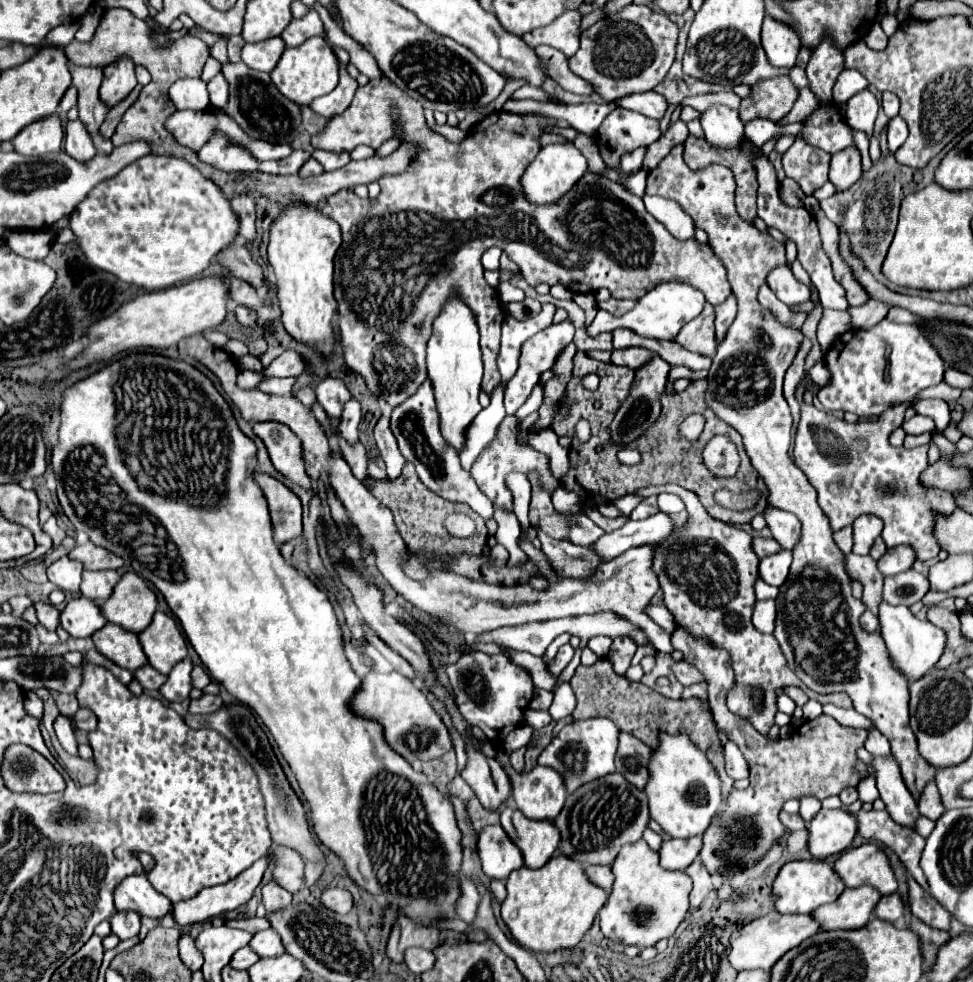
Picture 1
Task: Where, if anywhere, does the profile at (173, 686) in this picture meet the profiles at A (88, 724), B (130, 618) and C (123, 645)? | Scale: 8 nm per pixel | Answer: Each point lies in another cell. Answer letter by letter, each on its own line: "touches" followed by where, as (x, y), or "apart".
A: apart
B: apart
C: apart

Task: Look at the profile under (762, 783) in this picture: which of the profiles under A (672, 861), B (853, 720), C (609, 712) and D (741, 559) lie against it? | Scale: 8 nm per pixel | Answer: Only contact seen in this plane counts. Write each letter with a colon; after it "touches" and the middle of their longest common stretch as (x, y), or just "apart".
A: touches (700, 847)
B: touches (841, 723)
C: touches (712, 715)
D: touches (733, 674)

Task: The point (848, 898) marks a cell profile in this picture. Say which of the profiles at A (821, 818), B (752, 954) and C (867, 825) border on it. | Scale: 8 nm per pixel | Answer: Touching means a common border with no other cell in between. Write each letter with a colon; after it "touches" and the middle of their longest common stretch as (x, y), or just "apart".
A: apart
B: touches (816, 920)
C: apart

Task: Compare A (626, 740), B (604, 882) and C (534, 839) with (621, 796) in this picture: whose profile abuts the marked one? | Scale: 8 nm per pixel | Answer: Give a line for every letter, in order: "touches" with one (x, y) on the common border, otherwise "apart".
A: touches (628, 781)
B: touches (597, 864)
C: touches (559, 835)

